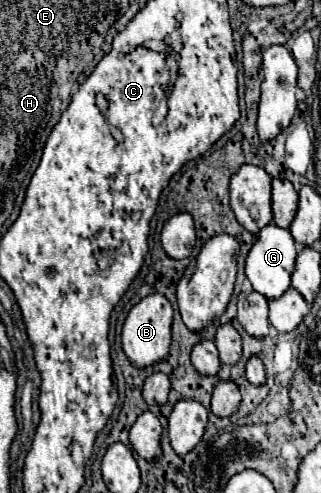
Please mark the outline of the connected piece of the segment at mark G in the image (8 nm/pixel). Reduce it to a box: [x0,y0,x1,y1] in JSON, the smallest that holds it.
[246,225,298,299]

